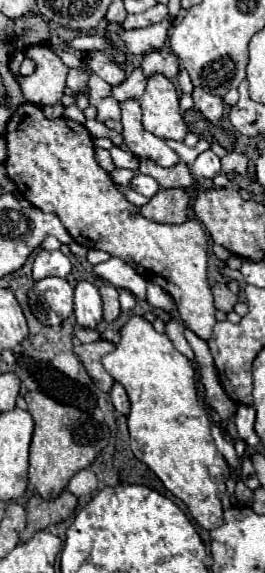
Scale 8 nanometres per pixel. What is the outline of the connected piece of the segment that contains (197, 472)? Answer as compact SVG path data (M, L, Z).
M138 315L120 329L120 335L122 341L116 351L102 357L102 365L128 393L132 453L160 477L168 491L186 503L202 529L220 527L224 523L220 499L232 471L210 435L208 415L196 399L194 371L188 359L174 349L166 335L156 333L152 323Z

